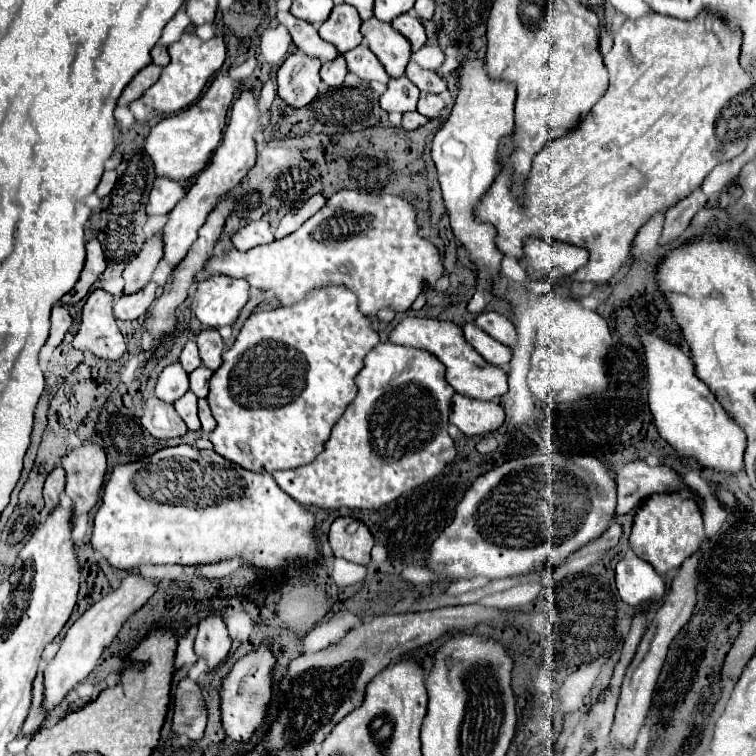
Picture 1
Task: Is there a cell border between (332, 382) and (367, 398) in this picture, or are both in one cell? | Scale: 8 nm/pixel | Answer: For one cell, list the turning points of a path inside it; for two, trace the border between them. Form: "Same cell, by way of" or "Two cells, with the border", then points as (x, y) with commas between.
Two cells, with the border (327, 440), (330, 438), (334, 423), (338, 421), (346, 407), (356, 398), (357, 385), (355, 378), (364, 366), (366, 355), (376, 345), (380, 344)

